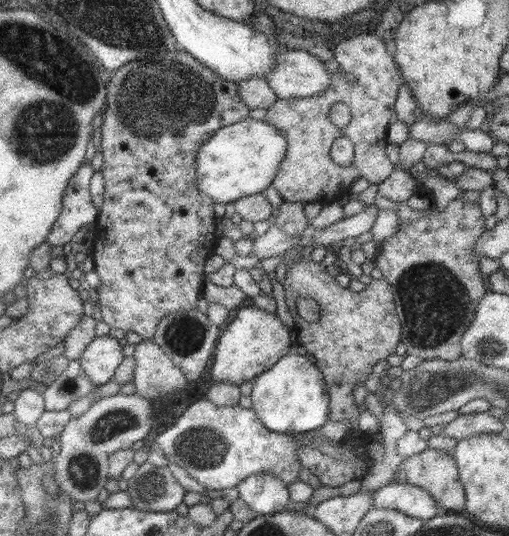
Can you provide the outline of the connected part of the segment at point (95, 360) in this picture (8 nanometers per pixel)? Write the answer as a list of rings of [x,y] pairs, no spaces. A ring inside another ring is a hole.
[[[108,333],[104,336],[95,336],[85,348],[79,363],[96,386],[113,380],[118,366],[125,358],[123,347],[117,338]]]

